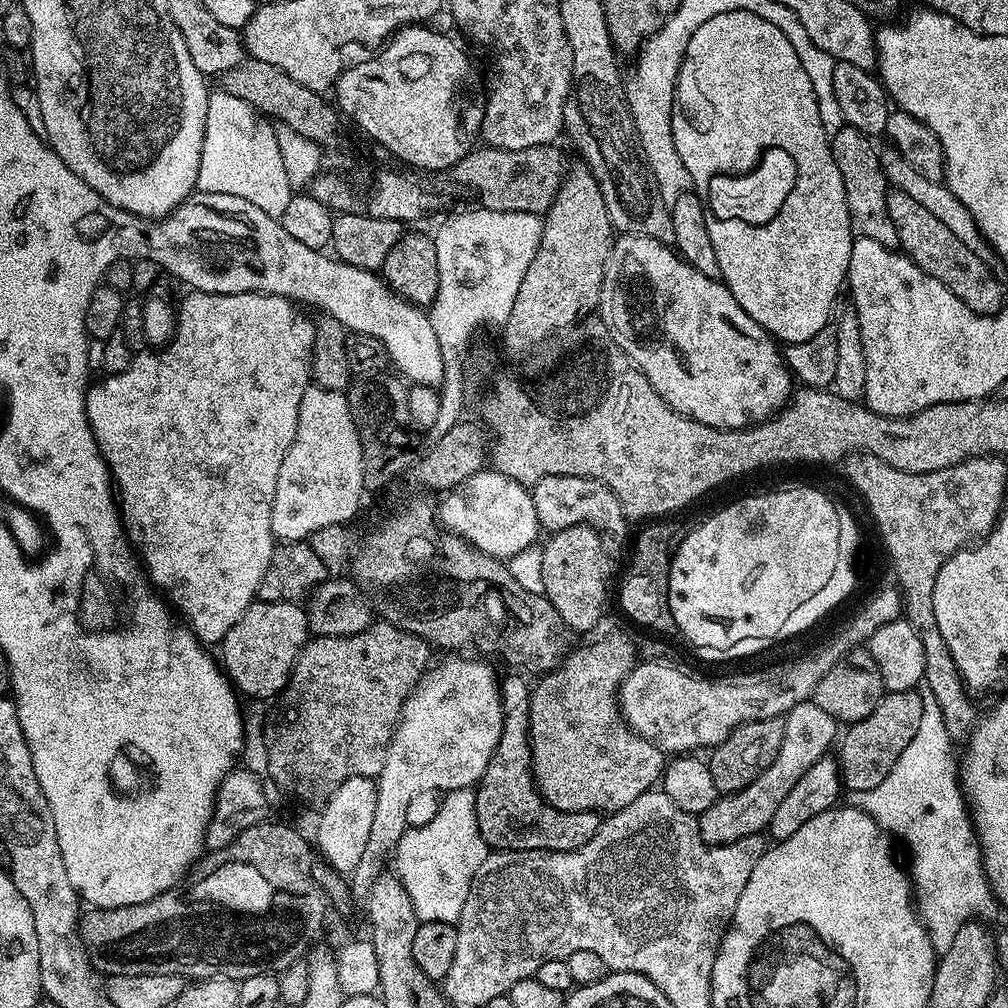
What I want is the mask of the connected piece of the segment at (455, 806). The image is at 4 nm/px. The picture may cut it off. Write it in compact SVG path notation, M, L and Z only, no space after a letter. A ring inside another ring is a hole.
M471 787L443 793L430 822L402 834L394 849L395 875L410 894L414 914L420 922L455 924L466 906L472 875L482 866L490 849L480 836L476 817L476 794Z

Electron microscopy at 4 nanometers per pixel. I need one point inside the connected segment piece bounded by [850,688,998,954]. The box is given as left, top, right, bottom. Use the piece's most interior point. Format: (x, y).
(920, 802)

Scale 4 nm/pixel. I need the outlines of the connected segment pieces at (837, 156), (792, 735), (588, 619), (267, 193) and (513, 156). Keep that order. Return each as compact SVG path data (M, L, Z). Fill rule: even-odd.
M847 126L831 136L830 143L834 162L838 162L838 174L842 174L842 186L846 190L846 206L853 233L856 236L874 238L874 242L882 242L882 246L887 248L899 249L898 230L894 230L894 222L890 222L890 214L886 210L890 185L880 164L880 152L872 145L875 143L866 134Z
M811 699L803 700L801 704L790 709L783 717L783 722L782 746L778 750L772 765L763 768L754 778L754 782L750 782L745 788L737 792L717 795L716 801L710 806L710 810L706 810L698 817L700 833L708 844L729 844L730 842L738 842L738 838L763 833L767 829L770 818L774 818L774 810L778 810L782 798L786 798L786 794L790 794L794 782L798 782L798 778L802 778L802 774L806 774L806 770L810 770L810 766L814 766L814 762L818 762L825 756L829 751L828 747L831 744L833 747L838 736L838 721L830 714L826 714L826 710L822 710L822 706L812 703Z
M575 524L551 533L548 541L542 544L542 582L543 595L554 606L560 623L565 629L576 632L588 632L604 616L604 607L608 604L608 579L612 576L612 560L608 557L605 541L595 528L588 524Z
M212 90L208 94L206 134L196 186L199 191L210 194L234 194L246 198L246 202L254 202L258 210L266 210L266 214L277 218L294 195L290 178L286 178L282 150L278 150L276 128L252 105L223 90Z
M551 143L507 152L501 148L480 146L467 152L452 167L450 176L458 187L476 192L481 209L543 214L554 202L566 175L564 156L556 147Z

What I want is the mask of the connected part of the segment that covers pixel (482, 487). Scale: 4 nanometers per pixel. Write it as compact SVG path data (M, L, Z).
M485 470L470 474L458 486L443 493L444 501L438 504L438 520L449 533L467 540L482 554L507 562L512 556L537 543L536 535L542 532L538 514L534 510L531 491L525 485L506 478L506 474Z

